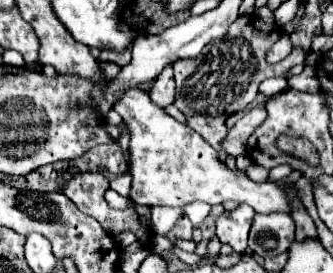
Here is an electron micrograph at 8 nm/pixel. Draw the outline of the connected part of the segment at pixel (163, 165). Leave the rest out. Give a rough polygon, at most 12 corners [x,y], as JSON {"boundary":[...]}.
{"boundary":[[140,88],[130,128],[130,198],[182,208],[244,202],[290,212],[274,182],[230,170]]}

